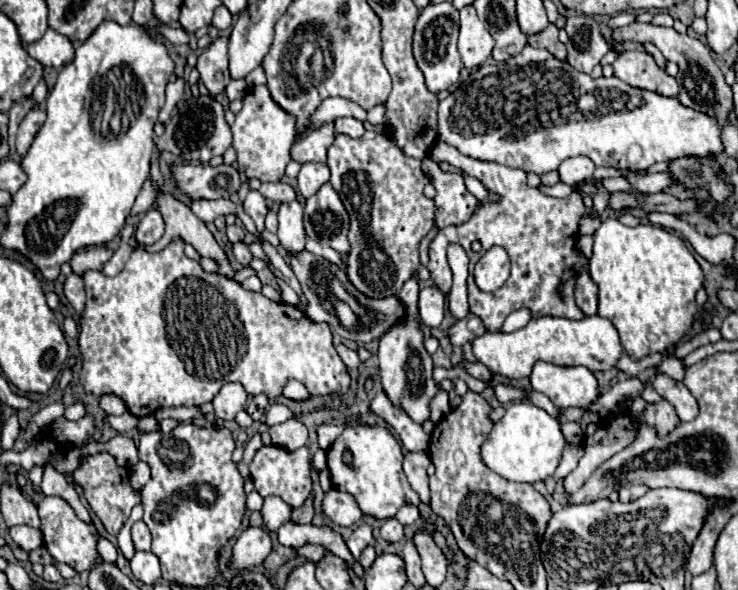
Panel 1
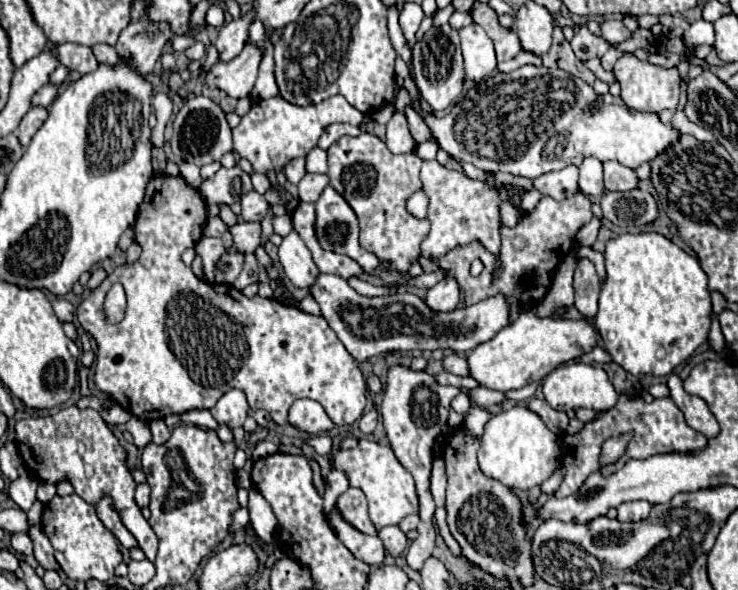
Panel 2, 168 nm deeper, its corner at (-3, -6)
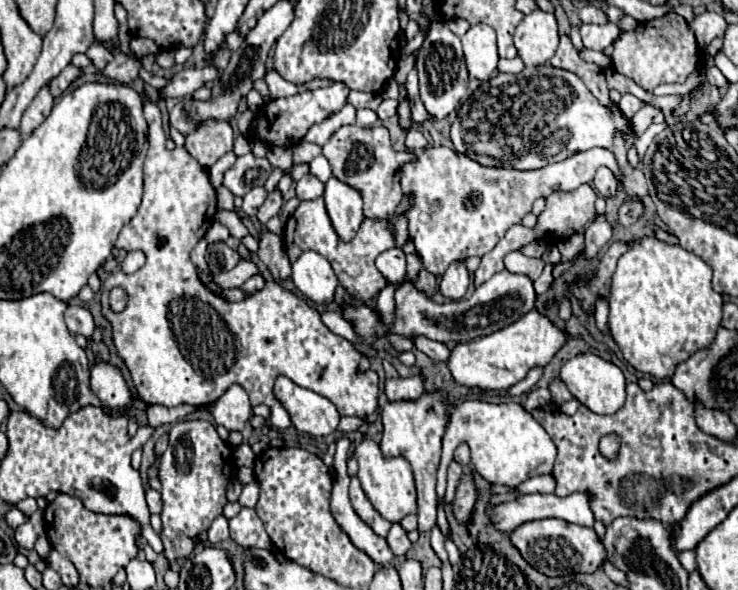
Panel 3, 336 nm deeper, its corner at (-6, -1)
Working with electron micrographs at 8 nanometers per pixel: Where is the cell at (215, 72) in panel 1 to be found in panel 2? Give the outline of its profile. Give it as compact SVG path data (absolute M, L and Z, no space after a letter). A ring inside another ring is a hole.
M247 13L241 19L235 19L227 25L221 27L219 37L217 37L217 51L219 51L219 63L229 63L235 55L239 55L239 51L243 49L243 43L247 43L249 39L249 23L255 17L255 13Z

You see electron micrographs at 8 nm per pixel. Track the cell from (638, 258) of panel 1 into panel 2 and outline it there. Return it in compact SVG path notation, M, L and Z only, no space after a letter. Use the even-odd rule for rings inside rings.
M625 233L605 243L607 277L601 285L599 313L595 327L611 353L613 361L633 375L671 375L675 367L687 361L693 351L707 341L711 325L711 301L707 275L699 261L659 233Z

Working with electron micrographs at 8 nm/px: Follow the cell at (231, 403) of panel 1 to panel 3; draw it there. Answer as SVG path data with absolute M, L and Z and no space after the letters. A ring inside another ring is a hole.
M230 386L230 390L226 390L226 394L214 404L212 416L216 424L226 430L242 430L252 416L246 390L242 390L242 386Z

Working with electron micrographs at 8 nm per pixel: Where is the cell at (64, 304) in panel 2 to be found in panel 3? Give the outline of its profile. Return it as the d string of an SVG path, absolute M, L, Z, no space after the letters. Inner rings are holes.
M68 304L66 308L66 326L72 334L82 334L84 338L90 338L94 332L94 318L88 308L78 304Z

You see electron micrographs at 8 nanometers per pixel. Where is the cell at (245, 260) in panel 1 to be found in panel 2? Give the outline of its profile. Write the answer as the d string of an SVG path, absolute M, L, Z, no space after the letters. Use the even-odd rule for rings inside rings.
M225 253L217 263L217 271L215 271L217 283L231 285L243 269L243 259L245 259L243 253Z

